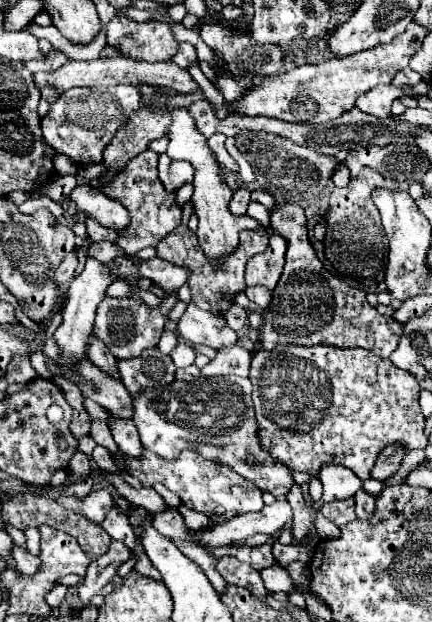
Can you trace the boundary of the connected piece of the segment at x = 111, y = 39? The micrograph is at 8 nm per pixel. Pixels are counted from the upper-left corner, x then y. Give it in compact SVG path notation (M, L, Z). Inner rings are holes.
M112 17L108 23L108 45L136 61L170 61L178 53L178 41L164 21L136 23L126 17Z

